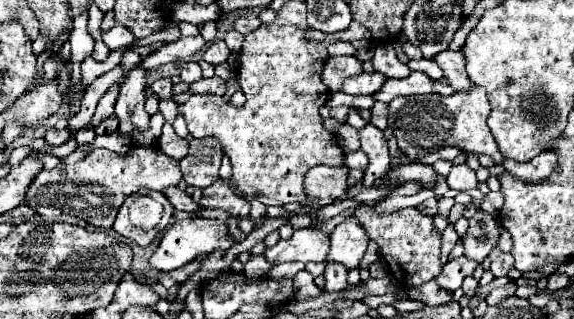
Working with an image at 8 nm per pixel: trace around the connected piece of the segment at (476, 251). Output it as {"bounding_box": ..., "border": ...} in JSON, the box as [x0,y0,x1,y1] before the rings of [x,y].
{"bounding_box":[461,188,503,263],"border":[[[478,188],[471,190],[469,195],[473,198],[477,211],[475,217],[469,219],[469,231],[461,241],[465,245],[465,255],[481,263],[485,255],[489,255],[491,249],[497,245],[503,227],[497,223],[493,215],[481,211],[484,194]]]}

